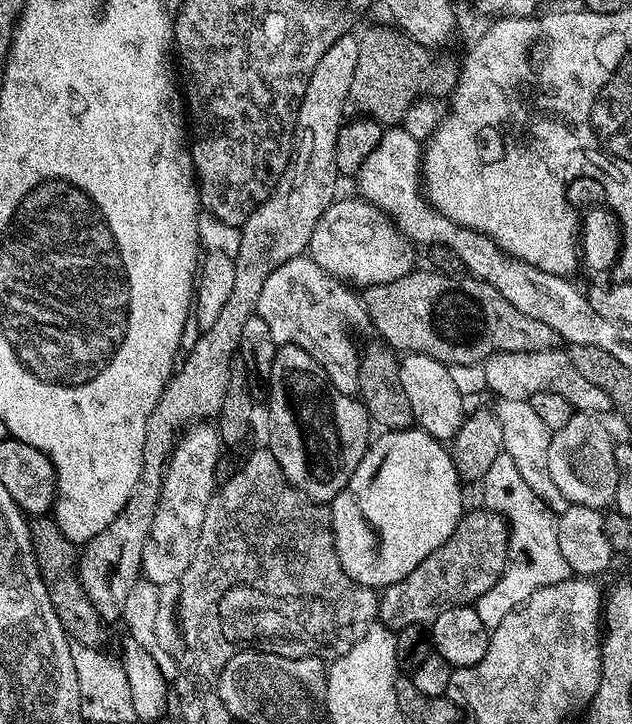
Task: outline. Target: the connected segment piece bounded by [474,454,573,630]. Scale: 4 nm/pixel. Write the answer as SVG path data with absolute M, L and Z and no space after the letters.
M503 454L498 458L494 458L490 470L486 470L482 487L484 487L484 496L488 499L487 507L495 512L497 516L504 517L510 525L511 531L513 533L520 532L521 542L528 544L524 548L524 553L520 556L520 561L516 564L516 569L514 569L514 564L511 570L505 571L498 582L494 582L494 586L490 586L490 590L486 590L486 594L482 594L476 599L474 607L478 618L482 618L485 626L491 630L499 626L502 618L506 618L506 614L510 614L515 608L520 608L528 600L531 600L532 595L538 589L554 586L563 580L569 579L573 573L570 566L566 566L566 558L562 558L562 550L558 550L557 513L552 512L550 506L546 506L546 502L542 502L542 498L538 498L538 494L534 494L534 490L530 490L530 485L522 478L522 474L518 474L518 466L514 466L514 458Z

